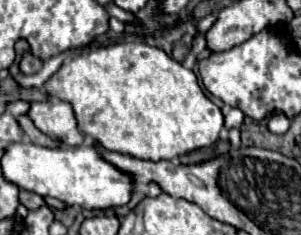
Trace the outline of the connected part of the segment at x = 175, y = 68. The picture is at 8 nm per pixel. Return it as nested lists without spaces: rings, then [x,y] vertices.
[[[120,42],[84,52],[62,64],[62,68],[46,80],[44,92],[50,98],[64,100],[74,108],[82,134],[94,138],[110,152],[120,152],[142,160],[172,160],[196,148],[212,146],[224,126],[220,108],[204,96],[196,74],[178,64],[164,50],[144,42]]]

